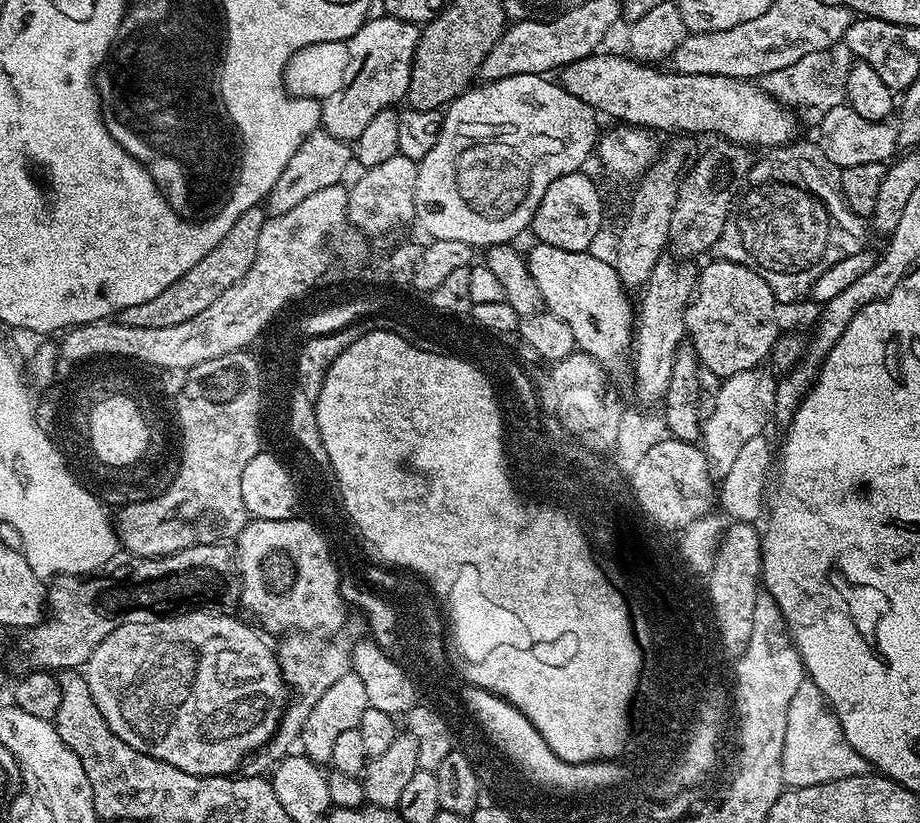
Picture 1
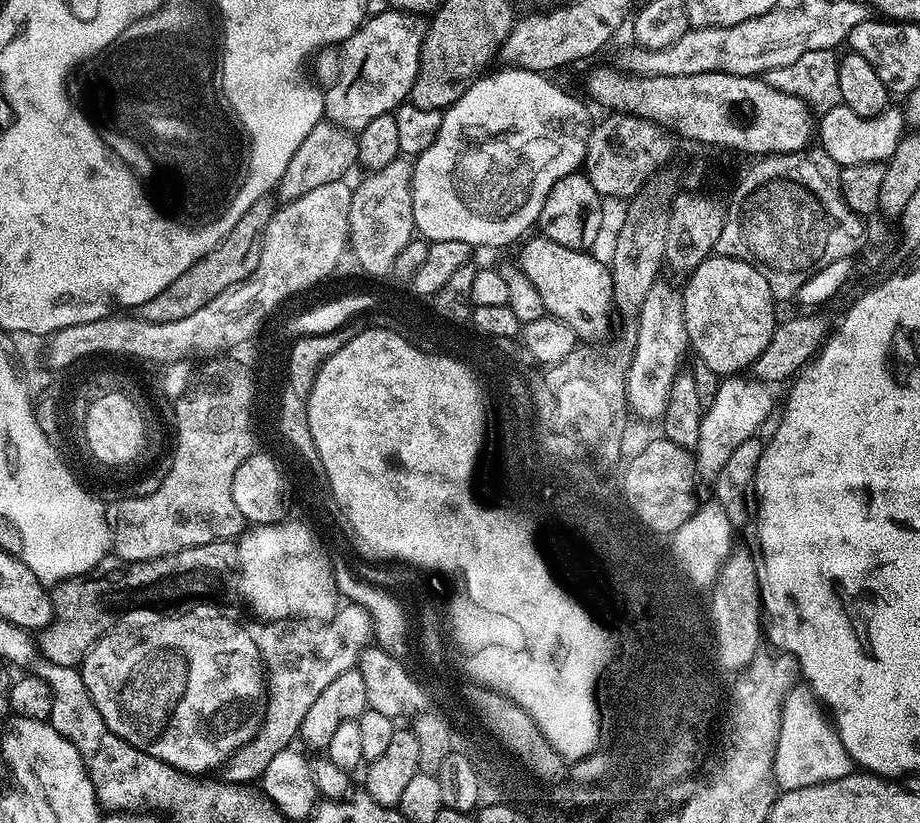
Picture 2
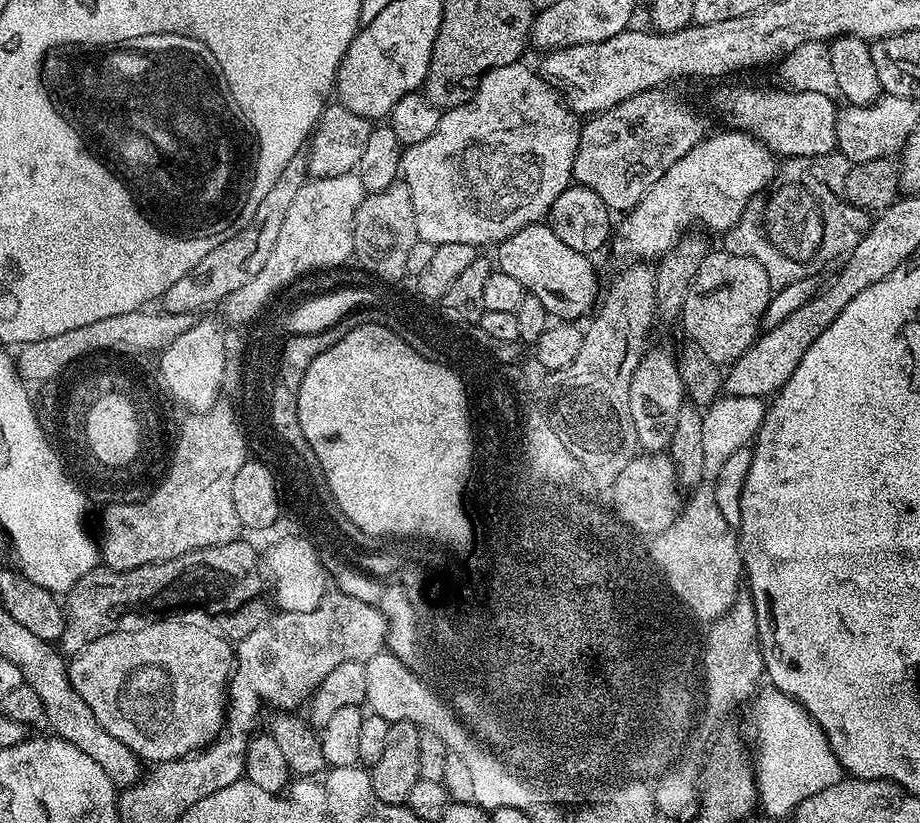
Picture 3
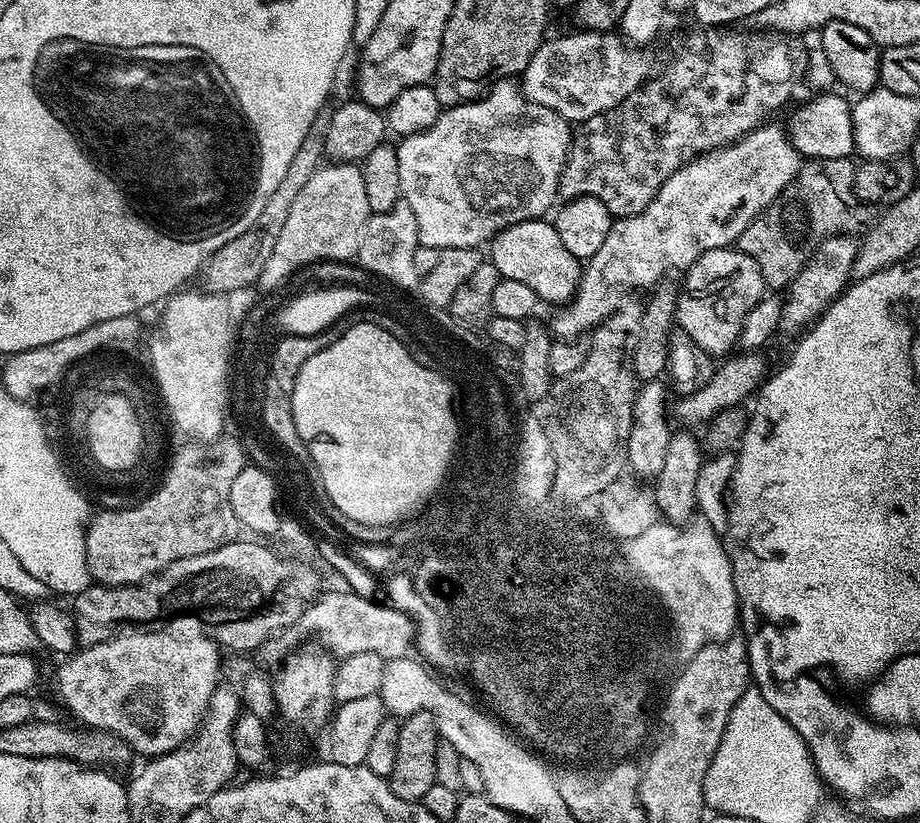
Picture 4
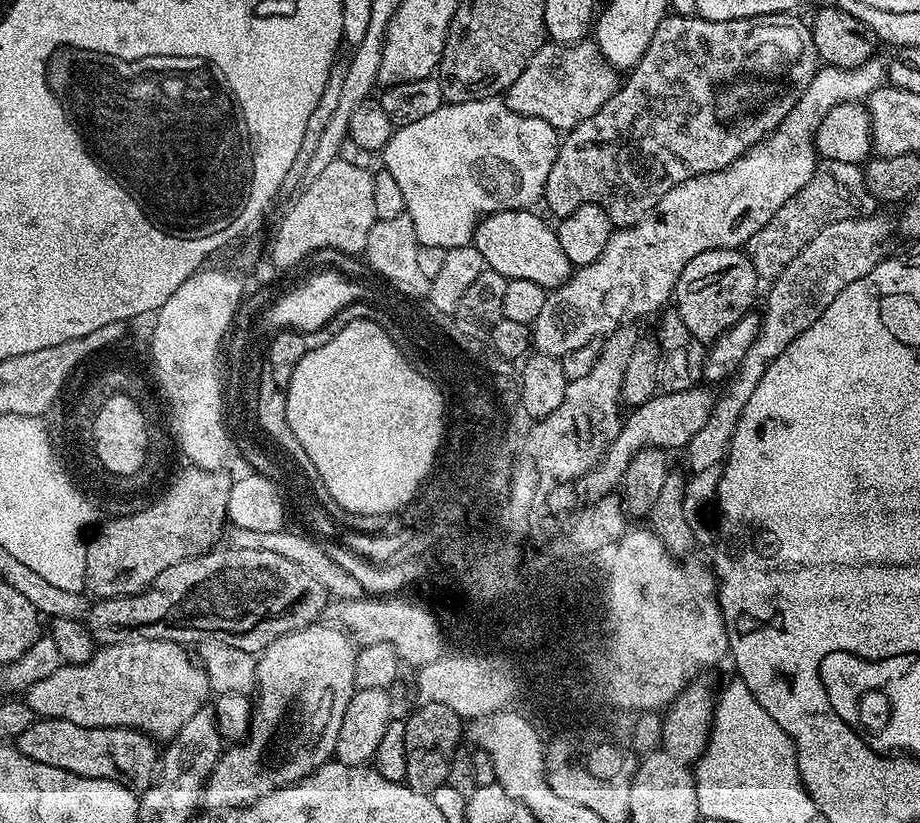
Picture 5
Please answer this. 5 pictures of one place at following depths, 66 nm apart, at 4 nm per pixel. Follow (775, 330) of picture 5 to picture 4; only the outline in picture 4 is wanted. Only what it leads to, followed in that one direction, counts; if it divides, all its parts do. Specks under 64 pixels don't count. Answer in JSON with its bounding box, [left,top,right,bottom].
[779,235,858,332]

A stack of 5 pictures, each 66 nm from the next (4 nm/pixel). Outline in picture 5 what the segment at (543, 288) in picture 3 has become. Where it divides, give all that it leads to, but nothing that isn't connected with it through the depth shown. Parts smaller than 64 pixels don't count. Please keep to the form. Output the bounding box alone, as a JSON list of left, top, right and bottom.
[474,208,574,290]

